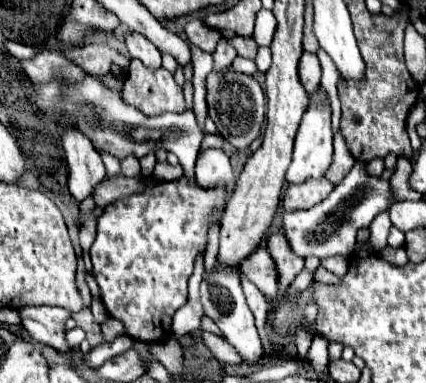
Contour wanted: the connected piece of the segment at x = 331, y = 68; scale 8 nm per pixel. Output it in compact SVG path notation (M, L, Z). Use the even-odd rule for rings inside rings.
M322 48L318 50L317 56L322 68L320 85L329 95L332 109L332 132L336 134L339 130L341 118L341 103L337 90L337 82L340 74L330 56Z

